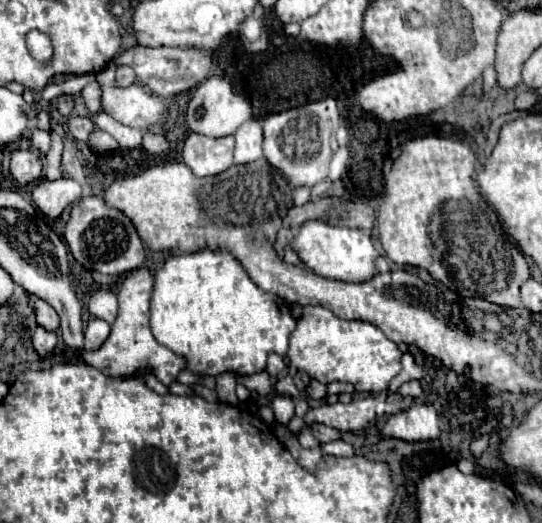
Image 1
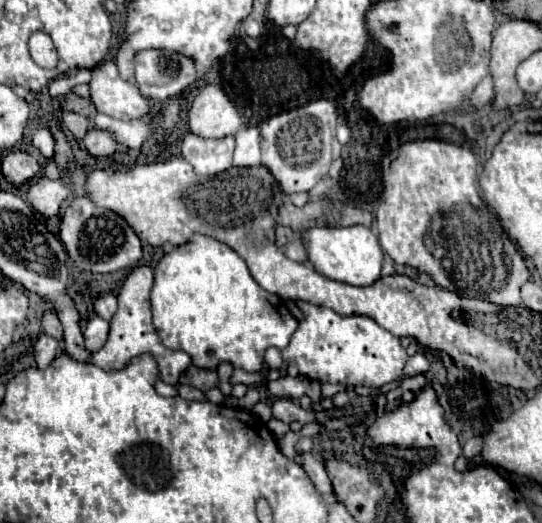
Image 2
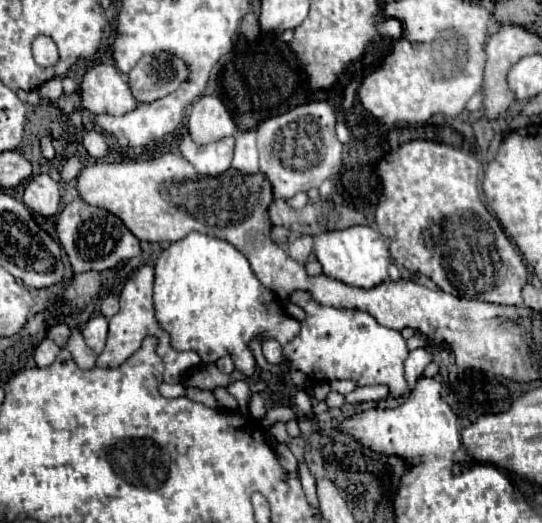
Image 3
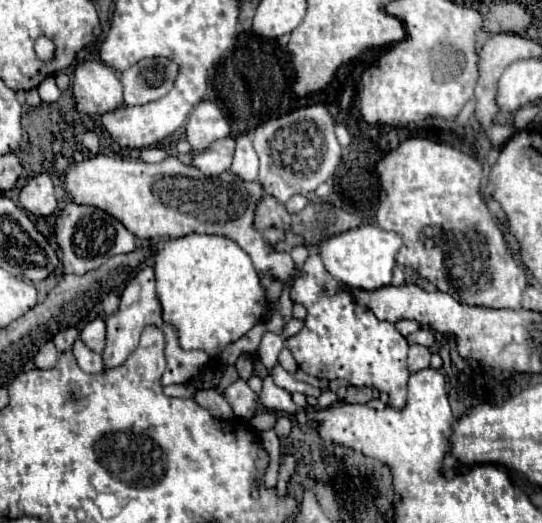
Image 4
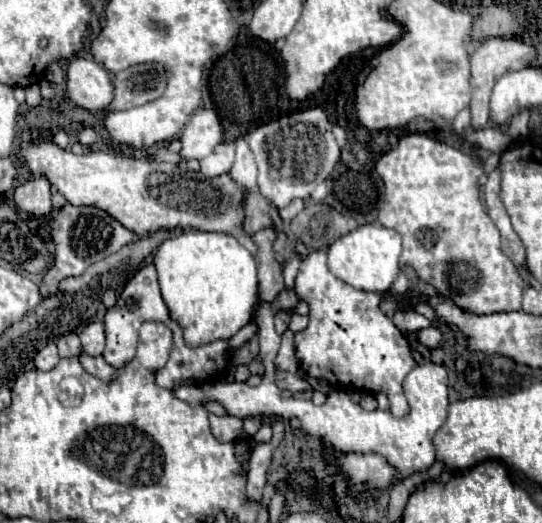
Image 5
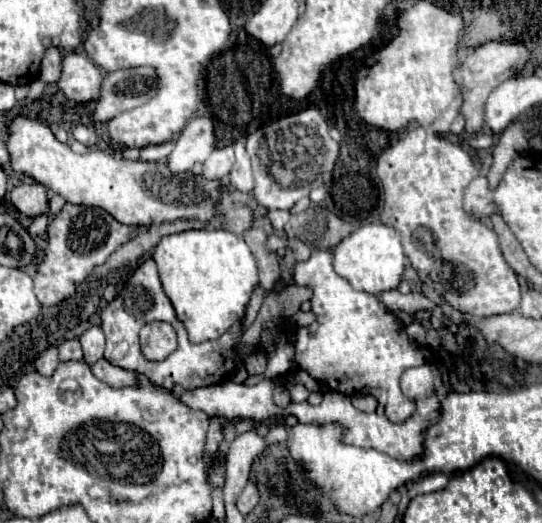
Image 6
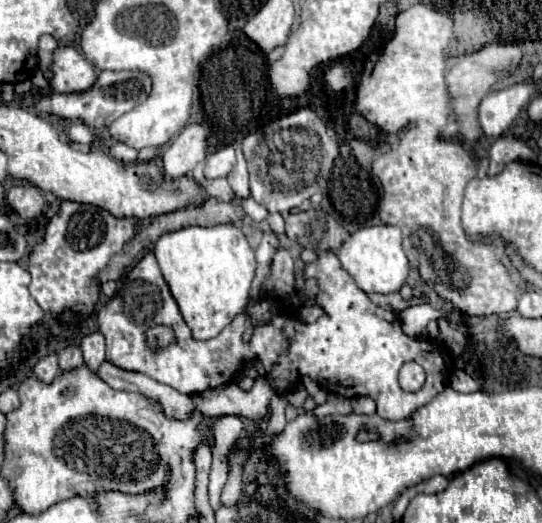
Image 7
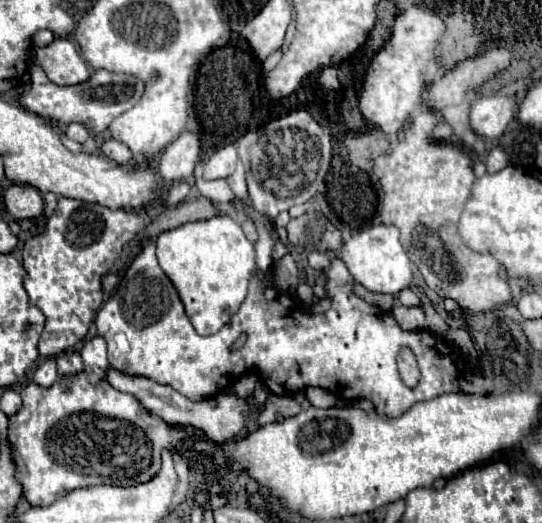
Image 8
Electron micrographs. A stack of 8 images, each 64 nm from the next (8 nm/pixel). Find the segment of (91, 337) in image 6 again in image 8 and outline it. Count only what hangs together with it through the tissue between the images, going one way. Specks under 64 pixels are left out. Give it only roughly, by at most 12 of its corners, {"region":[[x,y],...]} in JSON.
{"region":[[94,336],[82,346],[84,370],[98,382],[110,366],[106,340]]}

